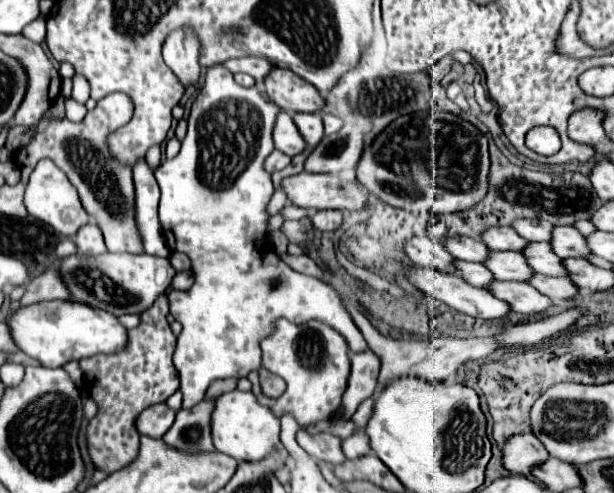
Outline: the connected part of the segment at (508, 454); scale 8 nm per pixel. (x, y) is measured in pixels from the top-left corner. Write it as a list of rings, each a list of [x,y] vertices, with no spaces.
[[[533,433],[507,437],[505,443],[501,445],[501,453],[503,453],[503,467],[515,475],[525,477],[529,477],[531,467],[543,463],[549,457],[545,447],[537,443],[537,437],[533,437]]]

